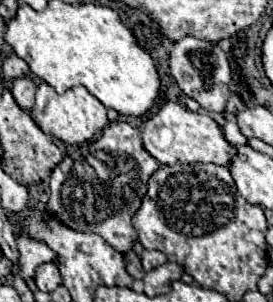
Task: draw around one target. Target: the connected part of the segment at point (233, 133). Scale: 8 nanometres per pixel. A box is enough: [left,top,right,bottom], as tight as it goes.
[222,118,248,146]

